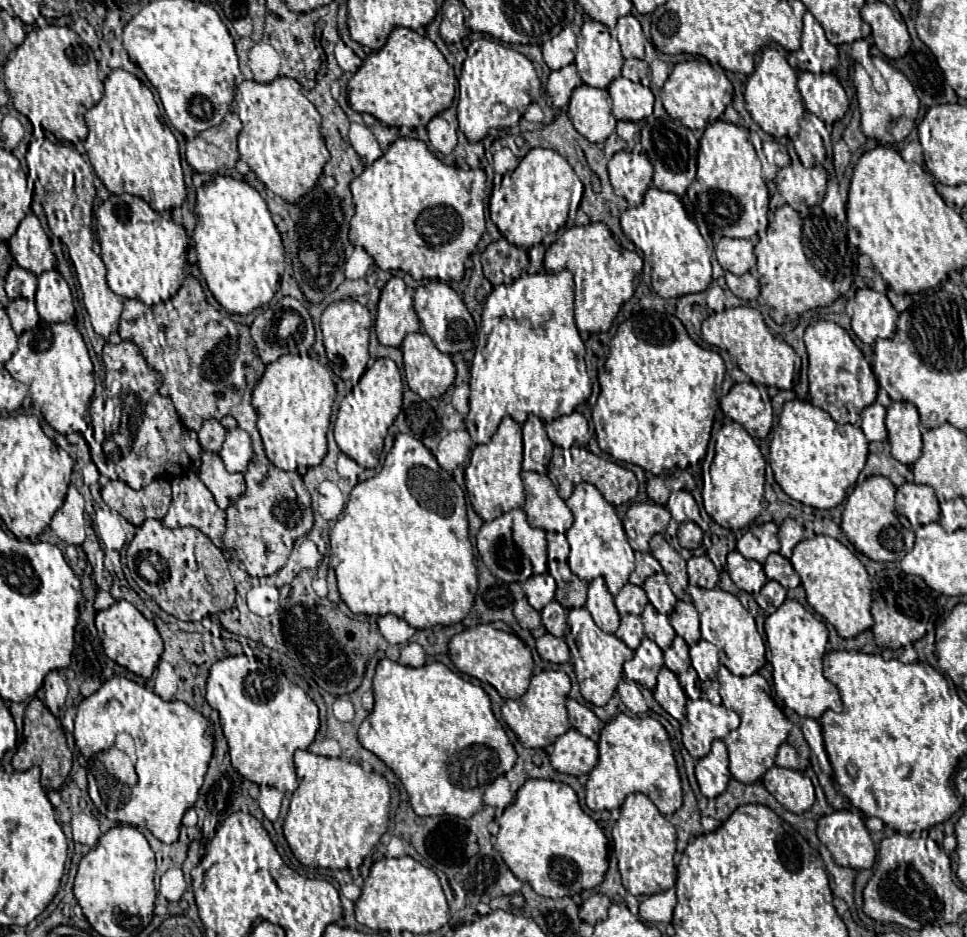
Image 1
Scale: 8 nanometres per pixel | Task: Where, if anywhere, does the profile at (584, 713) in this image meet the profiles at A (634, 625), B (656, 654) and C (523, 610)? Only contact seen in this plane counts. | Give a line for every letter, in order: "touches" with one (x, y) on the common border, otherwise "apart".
A: apart
B: apart
C: apart

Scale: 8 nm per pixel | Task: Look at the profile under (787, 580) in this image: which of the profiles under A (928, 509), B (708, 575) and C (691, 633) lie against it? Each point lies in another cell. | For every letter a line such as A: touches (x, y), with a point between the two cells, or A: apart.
A: apart
B: apart
C: apart

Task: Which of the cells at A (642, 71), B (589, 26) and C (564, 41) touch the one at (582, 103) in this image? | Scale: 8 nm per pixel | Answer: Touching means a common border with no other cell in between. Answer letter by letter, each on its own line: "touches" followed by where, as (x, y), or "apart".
A: apart
B: touches (594, 86)
C: apart

